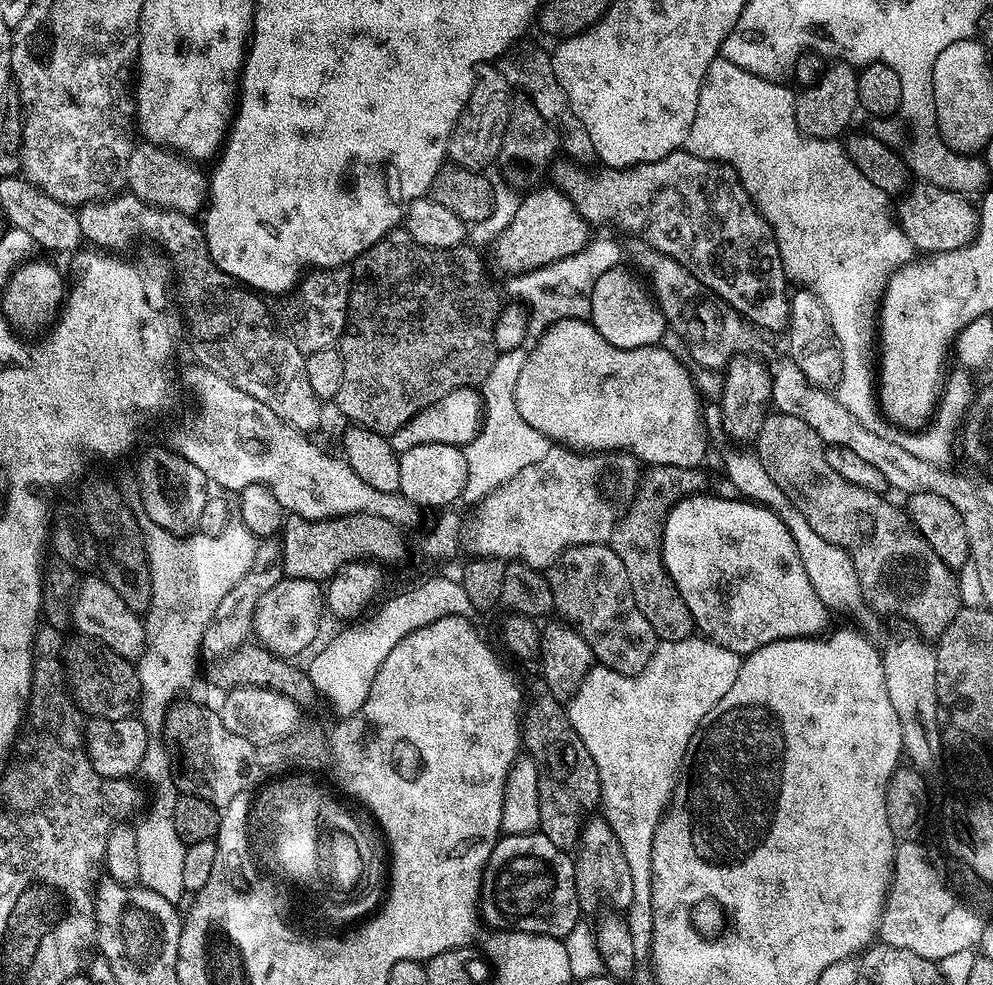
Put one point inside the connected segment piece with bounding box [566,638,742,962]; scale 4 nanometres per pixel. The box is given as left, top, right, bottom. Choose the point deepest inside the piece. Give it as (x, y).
(637, 728)

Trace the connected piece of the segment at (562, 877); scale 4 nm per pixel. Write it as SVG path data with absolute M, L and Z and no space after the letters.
M526 832L523 834L504 834L501 835L500 841L494 846L494 850L488 859L488 865L484 867L484 883L480 885L480 895L478 897L478 912L481 917L484 916L505 916L512 925L511 931L514 932L533 932L534 934L542 934L543 936L555 936L563 938L570 934L570 930L574 930L576 924L581 923L582 913L580 903L578 902L578 894L576 893L576 865L573 857L567 852L563 852L558 846L554 846L554 842L550 842L550 838L546 838L541 832Z

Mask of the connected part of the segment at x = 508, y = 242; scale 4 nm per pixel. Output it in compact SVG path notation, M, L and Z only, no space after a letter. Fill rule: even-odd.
M541 186L519 201L513 221L503 235L497 237L496 260L508 274L533 272L535 268L578 254L590 241L588 231L588 221L566 193L555 186Z

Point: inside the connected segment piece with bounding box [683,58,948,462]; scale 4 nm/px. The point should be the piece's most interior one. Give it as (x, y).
(839, 240)

